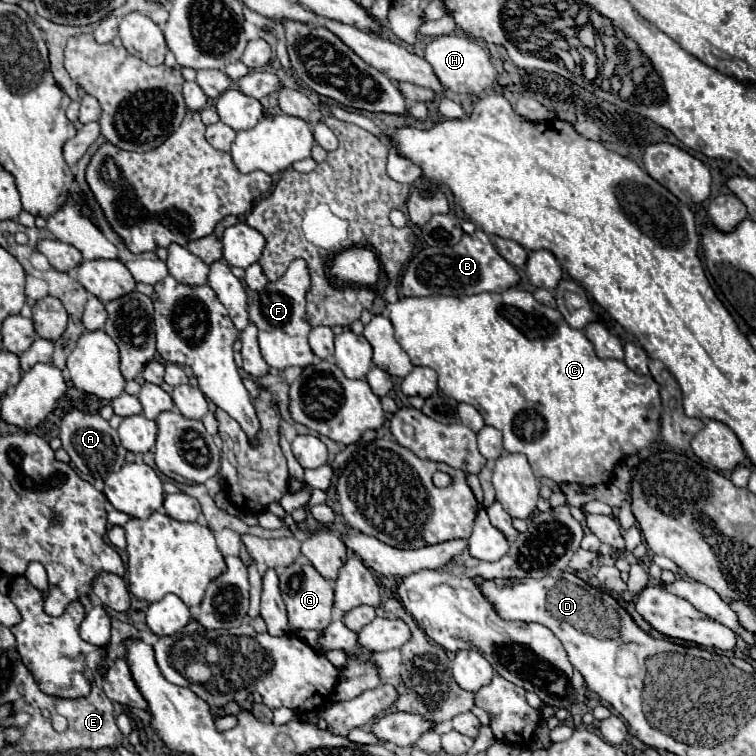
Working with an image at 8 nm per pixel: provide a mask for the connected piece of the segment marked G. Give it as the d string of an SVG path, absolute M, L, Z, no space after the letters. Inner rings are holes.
M298 557L290 567L282 569L280 591L288 609L290 629L324 629L332 619L332 603L334 603L334 587L310 565L308 559Z

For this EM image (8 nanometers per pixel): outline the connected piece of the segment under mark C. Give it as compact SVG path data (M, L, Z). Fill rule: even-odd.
M508 287L502 293L476 293L476 295L462 295L462 297L450 297L450 295L428 295L428 297L402 297L396 303L388 303L388 317L394 325L396 341L400 347L408 353L410 361L414 365L430 367L438 373L438 387L444 391L444 395L456 399L458 403L472 405L484 419L486 425L496 427L504 435L504 449L508 453L524 453L528 457L528 463L536 477L548 477L556 483L578 483L582 487L592 487L598 483L608 483L612 477L612 469L616 463L628 459L630 455L636 455L640 449L648 447L656 435L658 435L658 421L662 405L658 403L658 385L650 375L636 375L626 367L624 361L616 359L600 359L594 351L594 345L590 339L578 331L568 327L568 323L562 319L562 315L556 309L550 309L542 303L538 303L530 291L524 291L520 287Z

